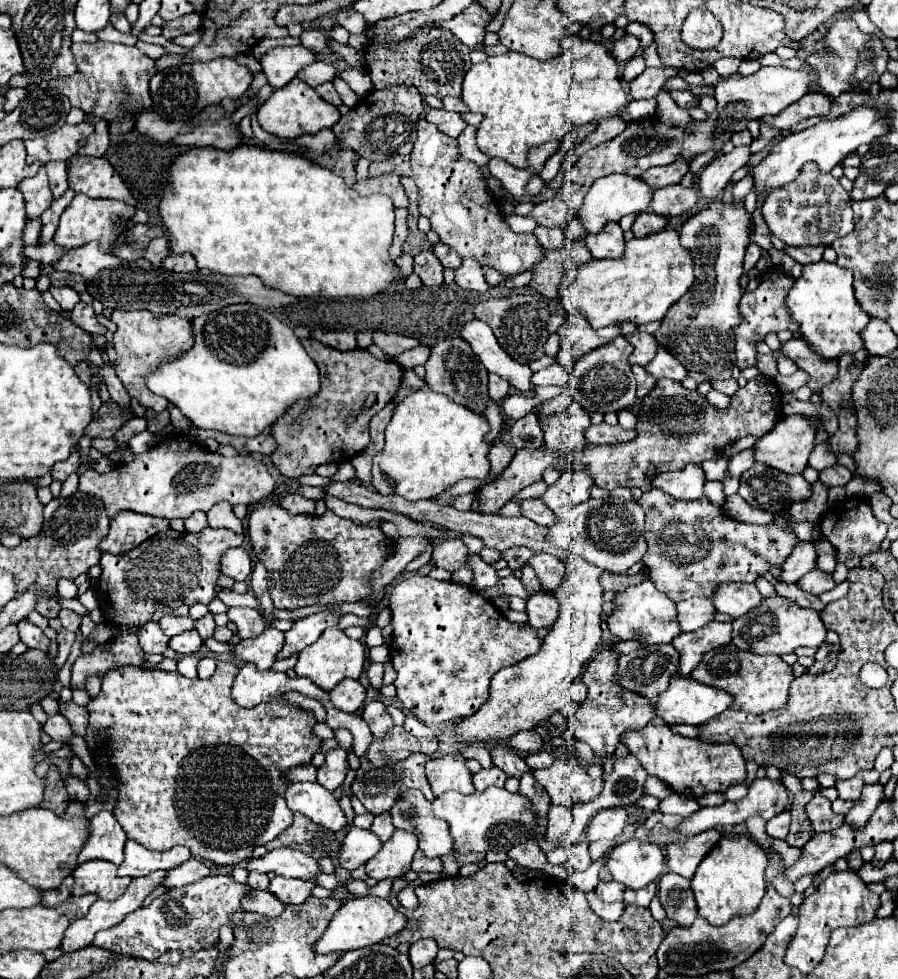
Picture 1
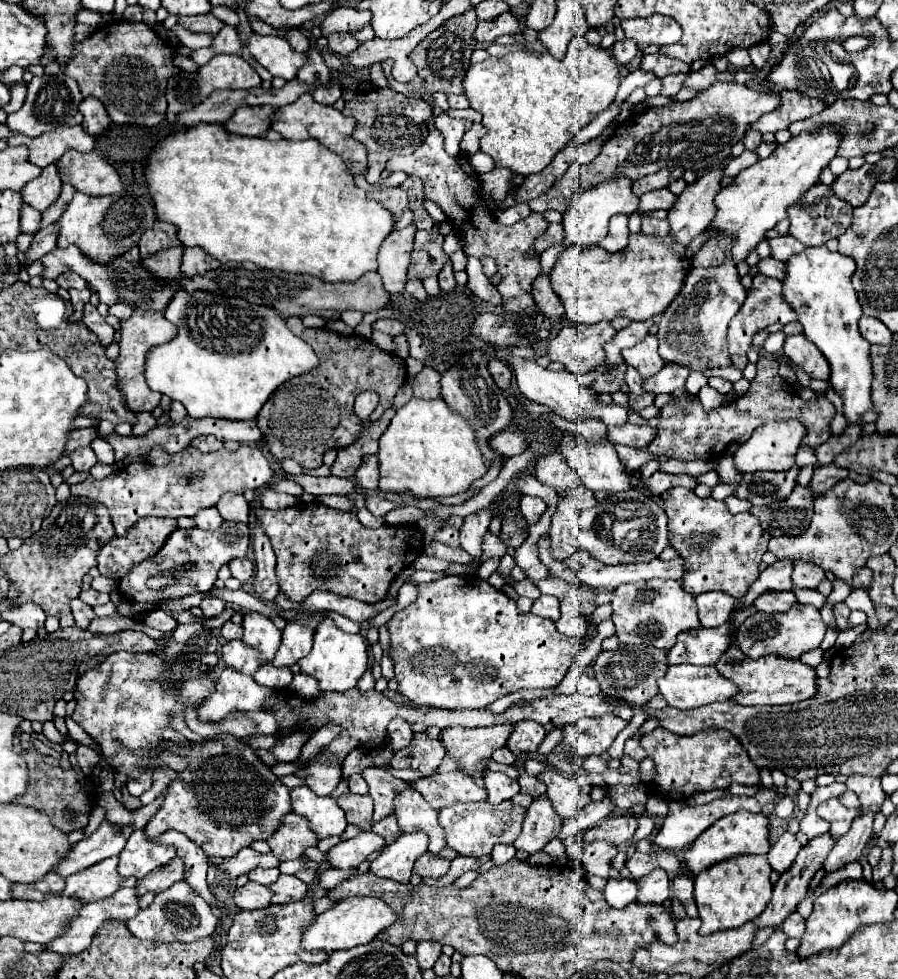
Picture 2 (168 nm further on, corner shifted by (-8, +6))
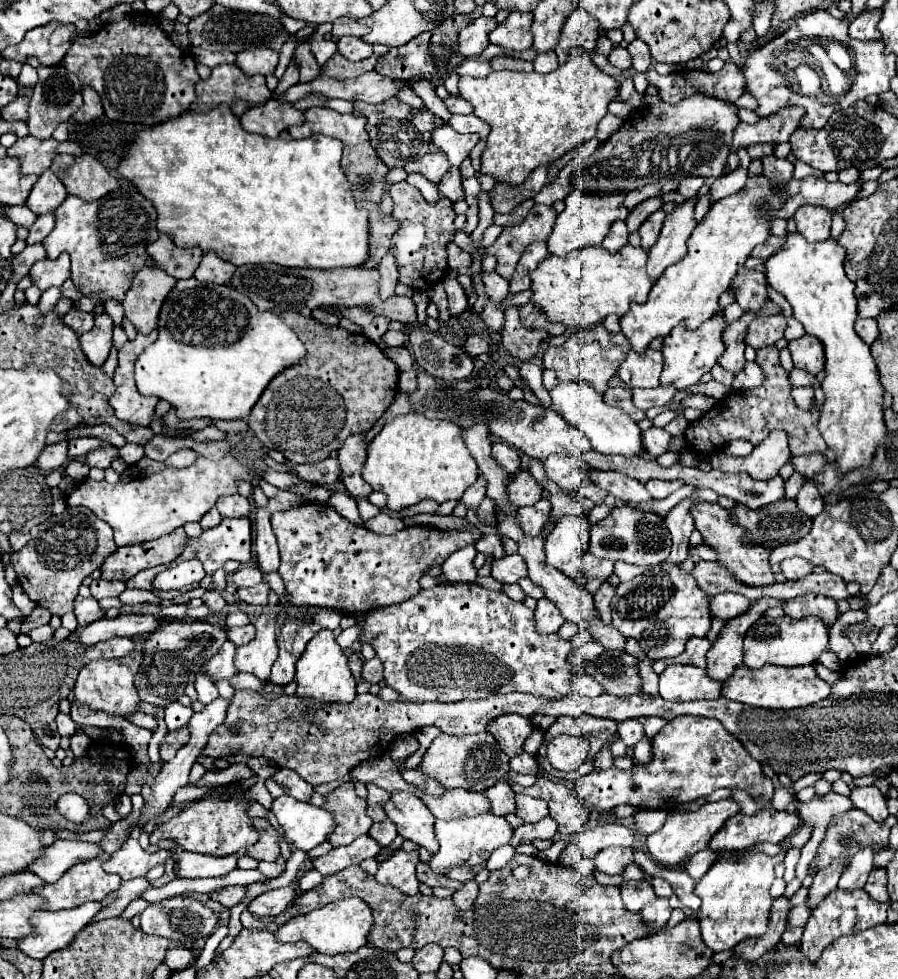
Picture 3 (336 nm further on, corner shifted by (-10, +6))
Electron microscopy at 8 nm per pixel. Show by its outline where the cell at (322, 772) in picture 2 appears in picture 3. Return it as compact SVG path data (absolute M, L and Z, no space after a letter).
M279 769L273 777L277 783L287 787L287 793L299 801L309 801L315 793L313 785L309 785L305 779L301 779L293 769Z

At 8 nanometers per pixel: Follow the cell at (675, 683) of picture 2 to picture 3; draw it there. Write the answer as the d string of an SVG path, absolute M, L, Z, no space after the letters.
M669 665L659 675L659 695L665 701L719 699L721 689L721 681L713 681L705 669L693 665Z

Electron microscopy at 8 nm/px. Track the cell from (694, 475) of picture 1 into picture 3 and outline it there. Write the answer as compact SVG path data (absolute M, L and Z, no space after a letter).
M651 479L645 483L647 491L655 497L655 499L665 499L667 495L671 495L673 491L677 491L679 487L683 487L685 481L677 479L677 481L661 481L661 479Z

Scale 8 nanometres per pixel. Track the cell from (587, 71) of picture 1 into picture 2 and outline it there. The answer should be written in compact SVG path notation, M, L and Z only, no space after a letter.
M575 37L571 41L563 61L545 61L545 55L517 51L505 57L489 57L483 63L475 63L463 79L467 101L471 109L483 115L481 123L487 127L487 135L481 139L481 151L493 159L495 167L505 167L519 175L531 175L545 169L555 153L559 153L583 127L593 121L595 115L615 101L619 83L619 65L611 53L589 45L585 37Z

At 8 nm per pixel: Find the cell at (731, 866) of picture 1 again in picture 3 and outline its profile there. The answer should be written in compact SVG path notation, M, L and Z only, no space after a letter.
M743 853L741 857L719 859L697 883L697 895L703 905L699 909L701 937L713 951L733 949L747 937L759 937L767 929L773 897L769 893L773 883L773 867L779 857L767 857L765 853Z

